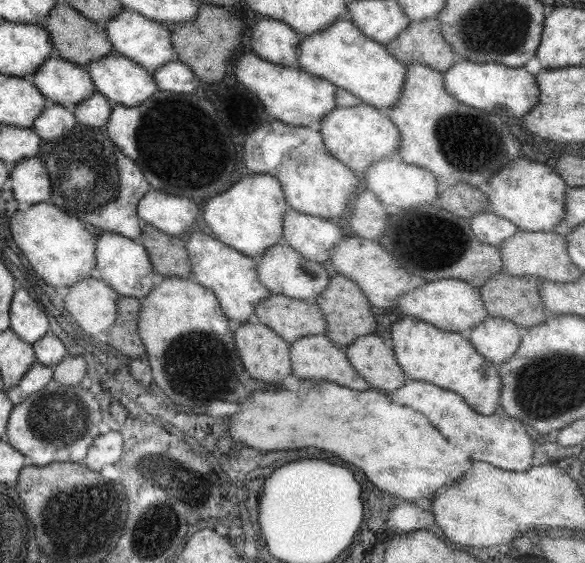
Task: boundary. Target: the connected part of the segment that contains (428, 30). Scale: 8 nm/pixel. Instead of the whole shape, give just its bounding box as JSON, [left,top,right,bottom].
[384,17,459,73]

